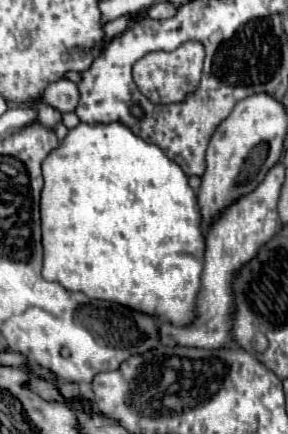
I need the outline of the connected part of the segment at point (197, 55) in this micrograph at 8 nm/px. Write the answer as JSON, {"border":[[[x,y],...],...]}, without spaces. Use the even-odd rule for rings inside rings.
{"border":[[[185,41],[175,51],[147,53],[143,59],[139,59],[133,65],[133,81],[149,101],[153,101],[153,103],[177,103],[177,101],[183,101],[183,97],[189,91],[195,91],[195,87],[199,85],[203,59],[205,59],[203,43]]]}

